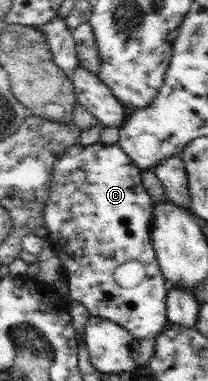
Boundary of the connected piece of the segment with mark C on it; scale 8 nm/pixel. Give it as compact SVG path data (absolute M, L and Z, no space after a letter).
M101 143L92 144L89 146L79 146L76 144L70 149L66 150L66 155L62 156L61 160L57 161L54 171L52 172L50 187L50 196L46 200L44 206L44 227L48 229L46 240L49 241L50 246L58 255L61 266L65 270L67 276L67 283L69 286L69 294L67 299L74 299L86 306L91 316L99 316L108 320L113 320L126 331L134 335L138 340L159 334L169 324L167 316L166 295L170 287L166 277L160 270L158 261L156 260L156 252L151 246L151 225L152 225L152 211L154 211L154 202L150 195L146 192L142 184L141 169L125 154L120 146L104 145Z

